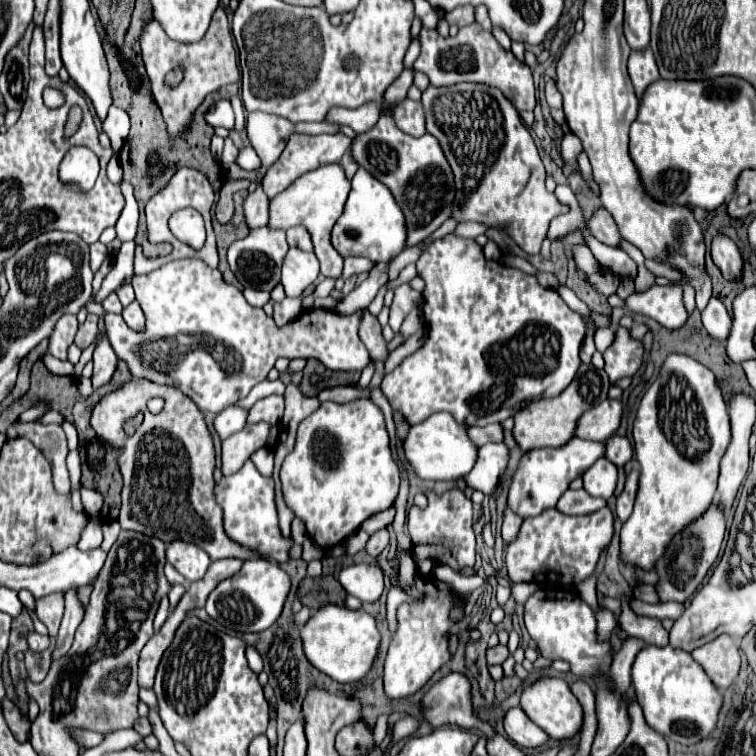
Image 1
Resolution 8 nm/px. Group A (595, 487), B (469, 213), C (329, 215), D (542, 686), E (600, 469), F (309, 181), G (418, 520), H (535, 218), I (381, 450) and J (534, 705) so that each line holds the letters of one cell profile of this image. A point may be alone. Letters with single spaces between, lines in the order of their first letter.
A E
B H
C F
D J
G
I

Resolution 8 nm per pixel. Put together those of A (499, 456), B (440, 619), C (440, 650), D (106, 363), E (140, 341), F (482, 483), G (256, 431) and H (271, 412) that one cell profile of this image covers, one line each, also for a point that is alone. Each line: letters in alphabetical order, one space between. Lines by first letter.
A F
B C
D
E
G
H

